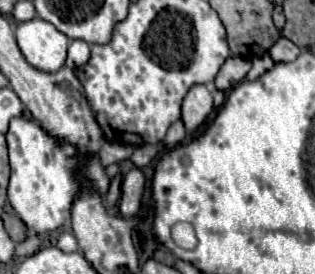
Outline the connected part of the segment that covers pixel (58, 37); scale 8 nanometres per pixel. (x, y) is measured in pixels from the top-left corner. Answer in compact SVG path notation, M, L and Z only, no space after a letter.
M42 18L16 24L16 40L26 62L42 72L58 72L66 62L70 40Z

